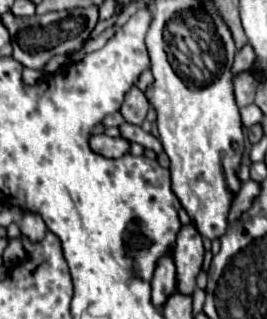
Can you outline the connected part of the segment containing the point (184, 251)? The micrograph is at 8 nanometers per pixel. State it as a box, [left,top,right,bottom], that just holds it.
[174,224,204,296]

